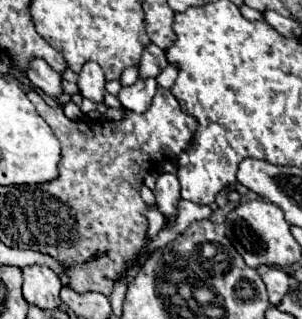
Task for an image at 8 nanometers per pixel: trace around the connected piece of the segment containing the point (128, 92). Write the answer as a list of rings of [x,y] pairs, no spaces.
[[[137,79],[133,85],[121,89],[119,101],[125,109],[133,113],[145,113],[155,95],[155,89],[157,89],[155,79]]]

